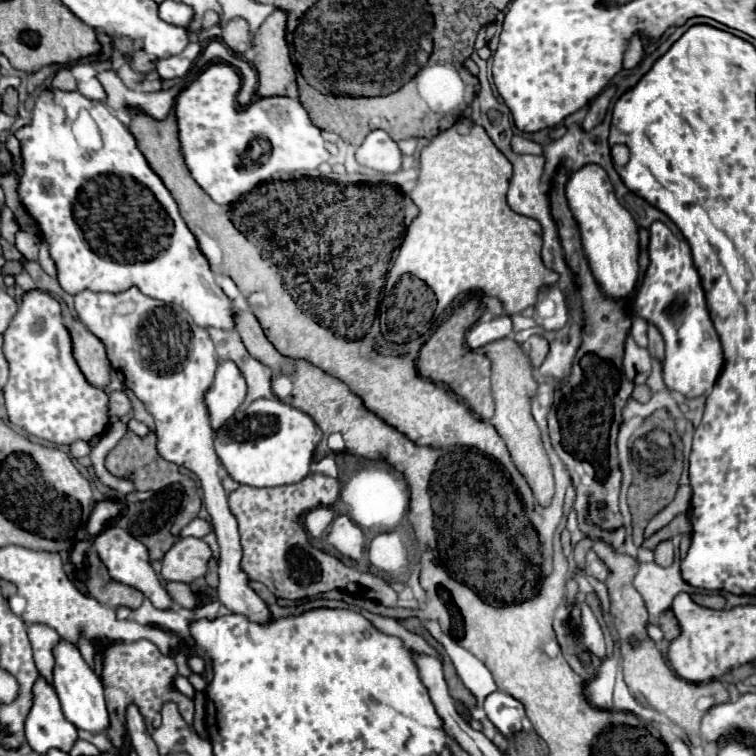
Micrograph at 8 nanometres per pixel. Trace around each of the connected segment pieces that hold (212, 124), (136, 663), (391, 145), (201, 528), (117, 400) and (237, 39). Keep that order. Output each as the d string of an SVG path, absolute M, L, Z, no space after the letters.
M217 62L193 80L175 104L185 162L191 176L217 204L237 202L275 172L317 168L329 160L321 130L309 120L297 98L259 98L245 110L237 110L239 84L237 70Z
M137 640L137 642L113 642L105 648L103 652L103 684L111 684L105 686L105 700L107 700L107 710L111 714L111 726L107 730L107 736L113 740L113 744L117 748L123 748L125 744L125 734L127 734L127 726L125 726L125 708L129 704L139 706L141 714L145 716L145 722L151 724L153 728L159 726L161 722L161 706L165 702L175 702L179 706L179 712L183 714L185 722L189 722L189 726L193 728L193 700L189 700L187 696L183 696L179 690L173 690L173 678L177 674L177 666L175 660L171 656L163 656L155 644L151 644L149 640Z
M373 130L357 148L357 160L377 172L397 172L401 168L401 150L385 130Z
M195 518L193 522L189 522L181 532L179 532L179 536L177 536L177 540L181 540L181 538L187 538L187 536L195 536L195 538L203 538L207 532L211 530L211 524L207 524L205 520L201 520L201 518Z
M109 392L109 416L121 418L131 410L131 402L123 392Z
M233 18L223 26L221 32L221 40L225 42L225 46L229 46L235 54L243 56L247 50L251 50L251 40L253 34L247 26L247 22L243 18Z

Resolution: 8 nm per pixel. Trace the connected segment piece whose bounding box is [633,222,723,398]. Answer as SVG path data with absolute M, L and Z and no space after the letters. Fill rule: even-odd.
M653 222L649 236L649 268L639 294L633 302L633 312L655 324L665 340L663 380L669 390L681 392L685 398L697 398L709 392L723 368L723 352L719 336L707 312L701 280L693 266L691 248L685 240L673 236L663 222Z

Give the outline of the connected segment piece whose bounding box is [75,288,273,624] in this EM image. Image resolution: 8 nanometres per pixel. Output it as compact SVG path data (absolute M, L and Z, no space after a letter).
M129 288L119 294L85 290L75 296L75 310L77 318L103 342L107 358L119 380L155 418L157 452L165 460L191 470L201 480L205 508L211 516L213 532L219 542L219 600L233 614L243 614L251 622L273 622L269 606L249 586L249 576L241 570L243 552L239 544L237 520L229 510L227 494L217 474L221 464L213 450L213 432L207 406L203 402L217 368L217 352L209 332L197 326L179 306L151 300L137 288Z

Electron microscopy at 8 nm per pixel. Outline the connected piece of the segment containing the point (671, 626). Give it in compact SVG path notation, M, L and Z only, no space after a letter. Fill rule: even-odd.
M671 610L661 612L661 616L659 616L659 628L665 632L665 640L675 640L681 634L679 622L677 622L677 618L675 618L675 614Z

